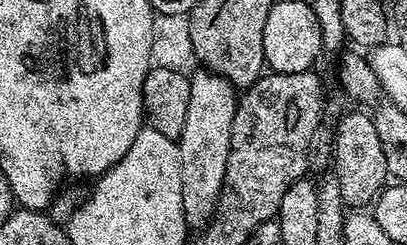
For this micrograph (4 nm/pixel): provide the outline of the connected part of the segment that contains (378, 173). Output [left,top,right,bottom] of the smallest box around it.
[333,112,389,210]

